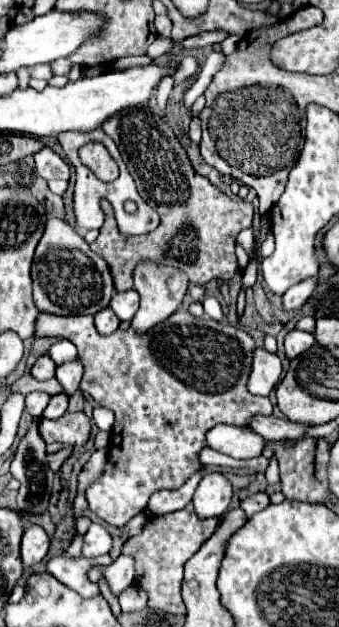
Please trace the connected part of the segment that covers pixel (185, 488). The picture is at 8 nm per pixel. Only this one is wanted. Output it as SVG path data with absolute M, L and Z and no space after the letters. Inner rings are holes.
M194 473L180 489L156 491L148 501L148 507L146 507L148 515L164 515L170 511L178 511L182 505L188 505L192 501L192 495L194 495L200 479L202 479L202 475Z

